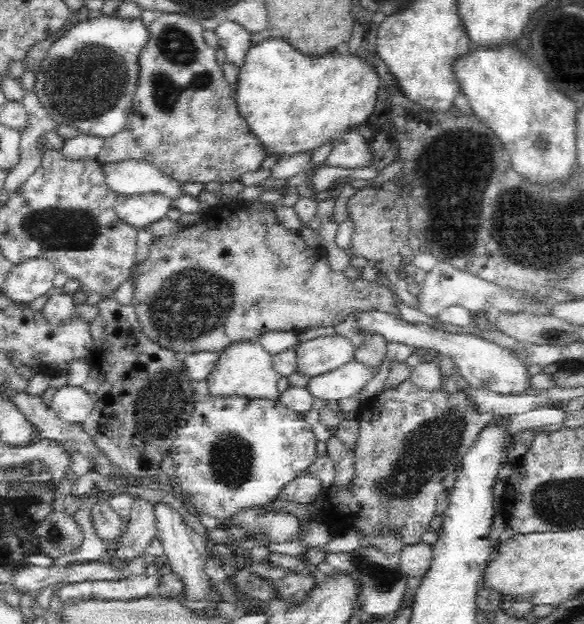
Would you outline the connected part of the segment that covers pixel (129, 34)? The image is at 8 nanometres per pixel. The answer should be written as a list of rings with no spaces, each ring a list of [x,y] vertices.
[[[98,17],[80,21],[50,46],[35,73],[34,93],[48,117],[58,124],[77,129],[80,134],[110,138],[124,129],[132,114],[138,77],[138,54],[148,41],[147,27],[141,18]]]

